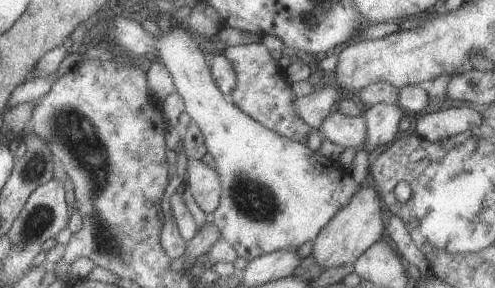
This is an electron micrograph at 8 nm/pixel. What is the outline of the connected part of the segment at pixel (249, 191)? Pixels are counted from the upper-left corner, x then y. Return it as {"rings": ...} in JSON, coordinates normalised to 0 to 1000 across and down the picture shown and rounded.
{"rings":[[[228,59],[226,69],[228,90],[220,69],[216,122],[232,156],[232,177],[257,201],[293,194],[297,181],[319,194],[349,271],[356,316],[370,340],[374,389],[408,455],[418,524],[434,552],[434,587],[448,635],[444,712],[430,736],[432,771],[444,788],[448,830],[471,851],[483,892],[505,910],[511,896],[560,868],[604,861],[616,840],[634,833],[673,750],[711,694],[729,642],[681,556],[630,524],[618,497],[566,472],[455,344],[430,274],[412,142],[390,118],[372,76],[349,69],[349,87],[337,108],[311,125],[293,108],[283,73],[244,59]]]}

